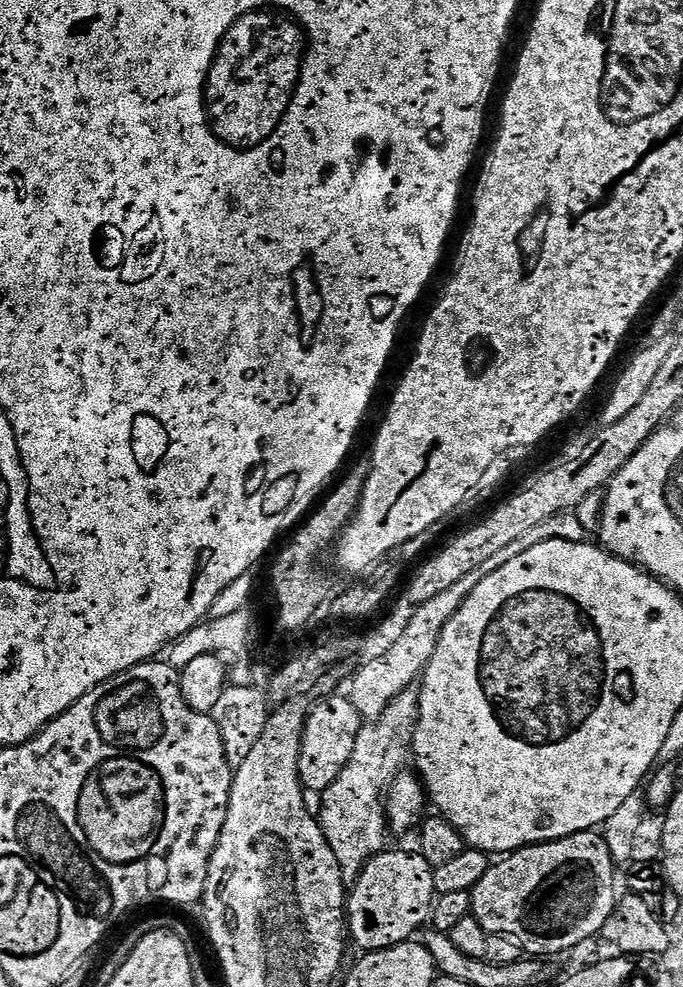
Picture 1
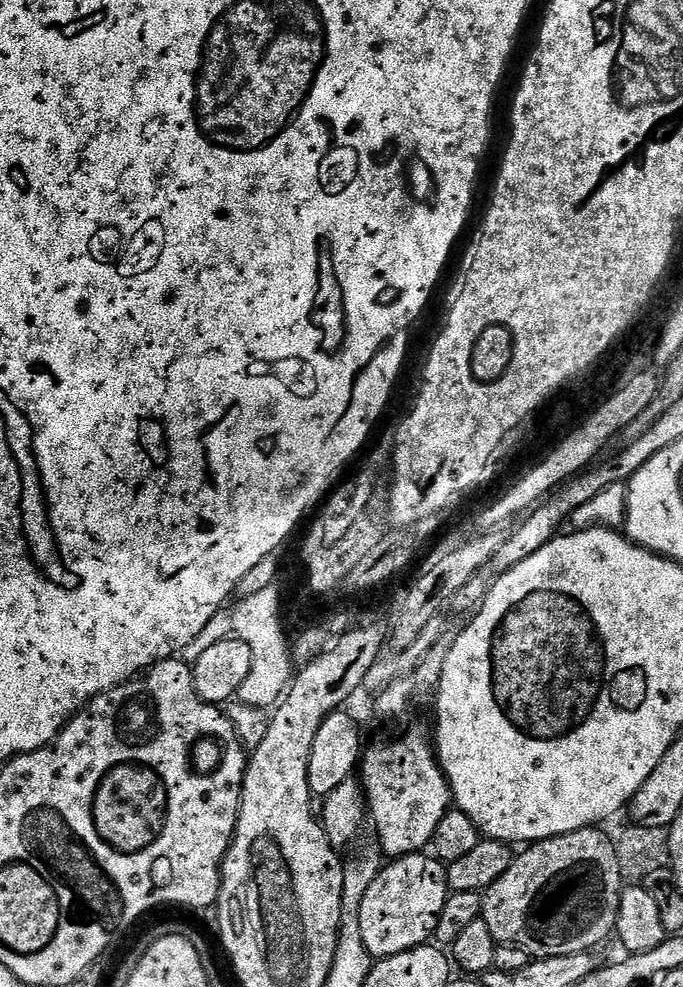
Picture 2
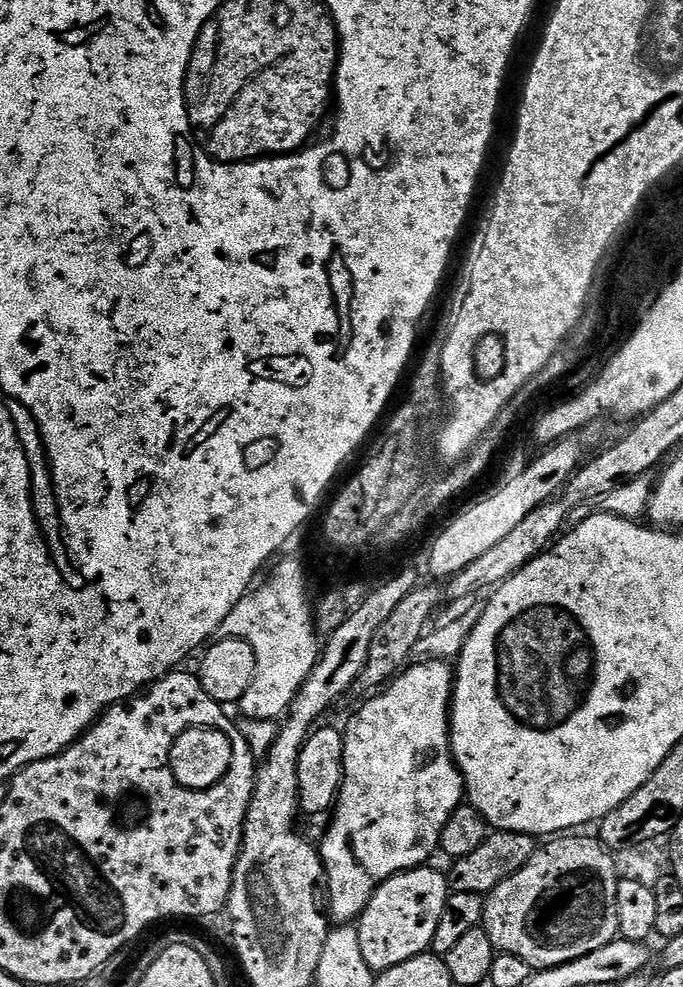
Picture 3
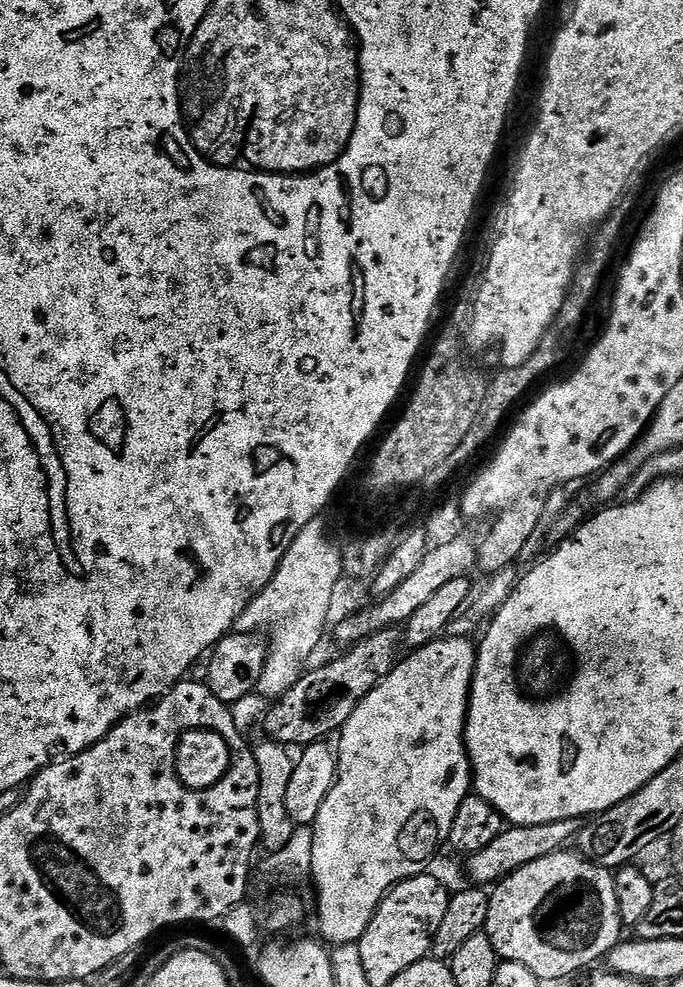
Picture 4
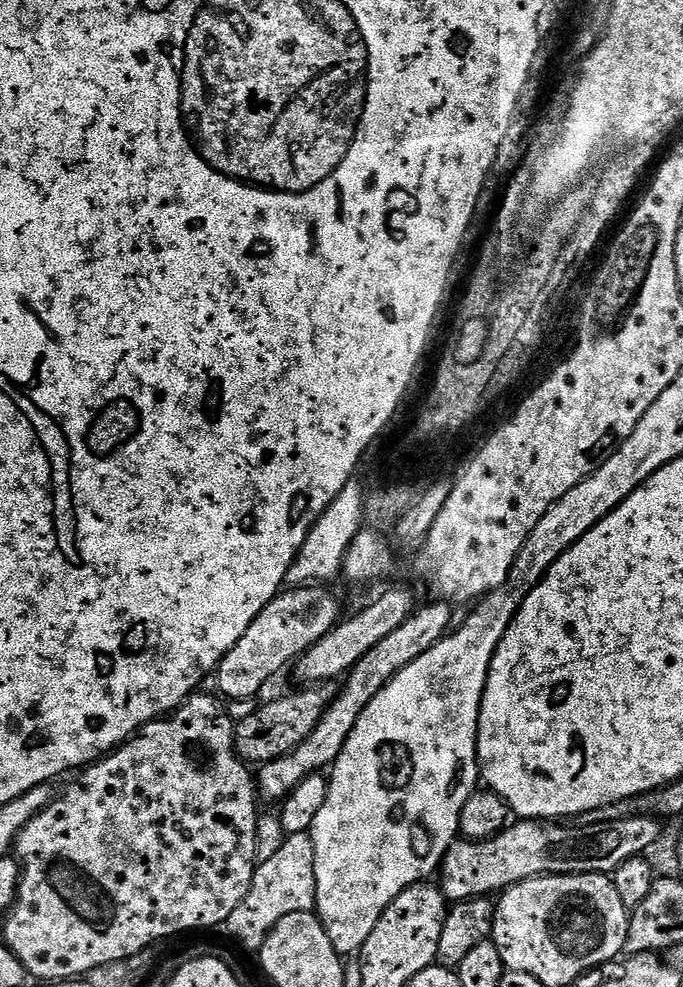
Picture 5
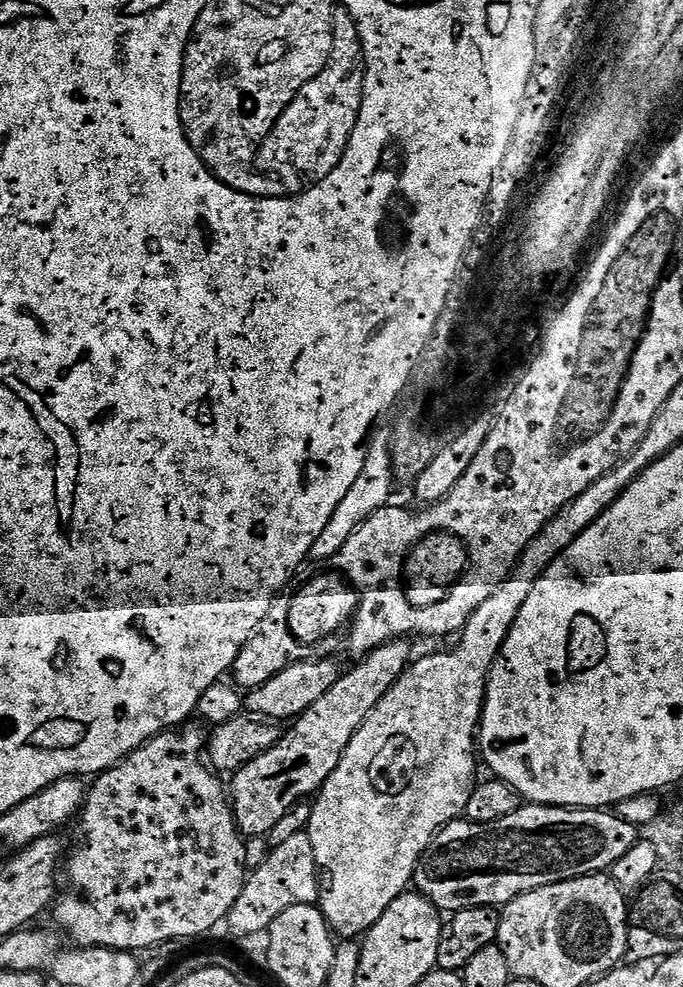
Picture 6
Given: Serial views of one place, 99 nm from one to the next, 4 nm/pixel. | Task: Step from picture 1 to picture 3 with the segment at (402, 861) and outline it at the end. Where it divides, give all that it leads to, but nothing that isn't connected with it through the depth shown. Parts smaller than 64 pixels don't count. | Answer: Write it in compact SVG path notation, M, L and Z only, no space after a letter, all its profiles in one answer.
M433 866L412 868L384 881L364 910L363 943L373 969L387 970L431 949L436 931L448 911L450 880Z

